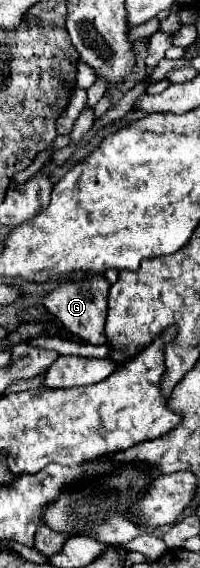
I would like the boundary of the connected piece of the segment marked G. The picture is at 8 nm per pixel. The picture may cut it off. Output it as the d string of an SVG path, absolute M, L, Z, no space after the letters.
M96 275L96 279L82 279L74 283L64 283L52 293L46 295L44 307L76 337L80 337L86 343L92 345L104 345L108 343L104 335L104 321L106 321L106 291L104 291L104 275Z

